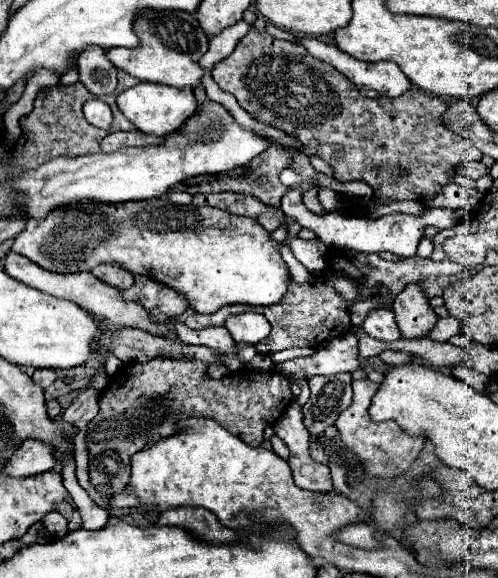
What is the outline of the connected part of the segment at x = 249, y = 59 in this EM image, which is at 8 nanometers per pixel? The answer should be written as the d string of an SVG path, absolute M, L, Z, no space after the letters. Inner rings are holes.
M254 26L238 42L236 50L212 68L212 78L220 88L232 88L232 96L236 96L238 104L252 110L260 122L296 136L308 152L320 154L320 158L332 166L338 182L362 180L374 188L376 196L390 196L394 200L426 200L450 182L460 162L482 158L480 150L474 148L472 142L460 138L460 134L452 130L446 130L442 122L442 114L448 110L446 100L420 92L418 88L396 98L366 98L334 66L312 58L302 44L276 40ZM396 166L404 168L406 176L392 182L390 172Z

